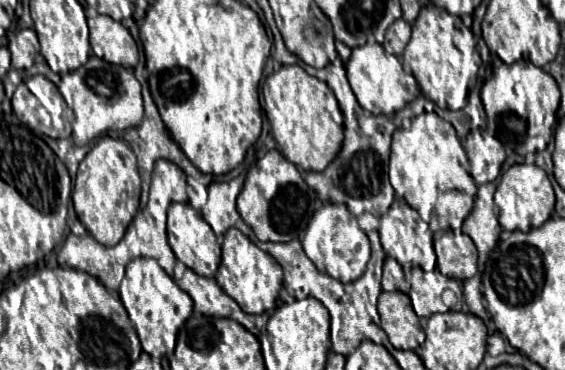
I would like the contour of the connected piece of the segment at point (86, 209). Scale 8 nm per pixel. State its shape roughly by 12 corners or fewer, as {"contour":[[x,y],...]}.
{"contour":[[100,137],[72,190],[78,220],[104,246],[139,208],[137,158]]}

